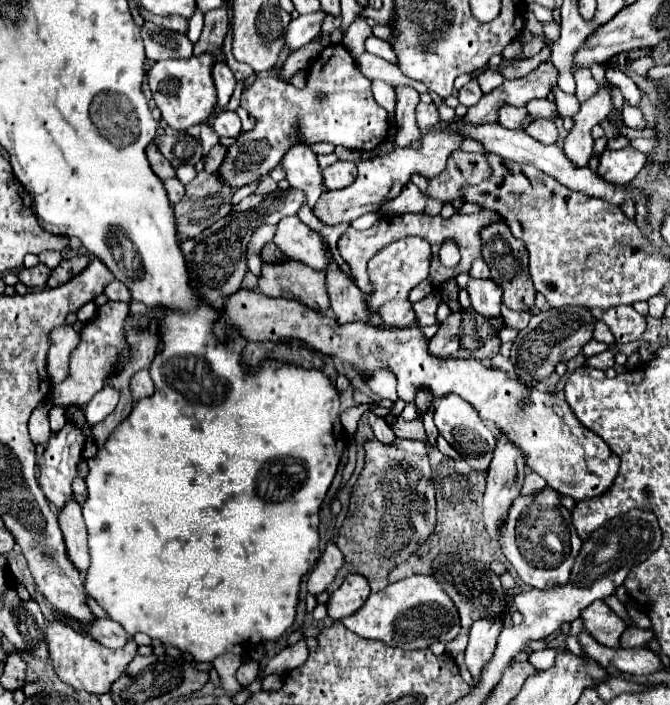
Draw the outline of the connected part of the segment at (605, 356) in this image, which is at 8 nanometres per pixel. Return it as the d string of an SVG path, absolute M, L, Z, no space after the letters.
M606 350L606 352L600 352L596 356L590 356L590 358L586 358L586 364L590 368L600 368L600 370L612 368L614 366L614 350Z

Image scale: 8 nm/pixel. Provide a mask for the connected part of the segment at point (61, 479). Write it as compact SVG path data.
M68 418L66 426L58 432L54 432L54 436L48 440L46 452L44 452L44 462L38 470L38 484L46 496L46 500L50 502L50 506L54 506L56 510L62 510L66 506L66 502L72 498L72 480L78 474L78 462L82 460L82 450L86 446L86 434L82 428L78 428L74 424L72 418Z

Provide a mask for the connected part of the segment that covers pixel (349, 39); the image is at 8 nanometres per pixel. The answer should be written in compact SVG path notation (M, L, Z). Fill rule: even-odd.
M358 18L356 22L352 22L352 26L348 28L348 34L344 36L344 40L342 40L342 44L344 44L344 48L348 50L348 52L354 52L352 54L352 58L354 60L358 60L364 52L364 40L368 38L372 34L372 30L370 30L370 26L366 24L366 20L364 18Z

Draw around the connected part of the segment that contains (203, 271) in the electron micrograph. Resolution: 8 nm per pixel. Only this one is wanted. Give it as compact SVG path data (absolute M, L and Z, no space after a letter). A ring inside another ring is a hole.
M288 188L274 192L270 196L262 194L250 194L242 202L238 202L228 216L214 222L210 228L206 228L200 236L184 240L182 254L186 258L188 274L190 274L190 286L200 292L202 300L212 306L222 306L226 296L232 296L236 290L240 290L242 278L248 270L246 266L246 244L252 236L252 232L262 224L276 224L282 216L294 216L304 204L306 194L298 188ZM270 196L274 196L270 200Z

